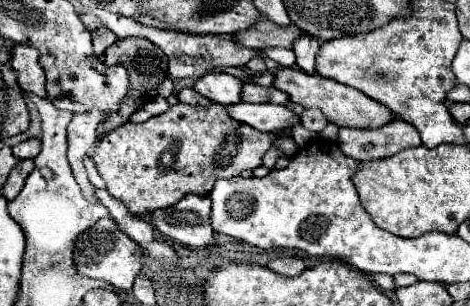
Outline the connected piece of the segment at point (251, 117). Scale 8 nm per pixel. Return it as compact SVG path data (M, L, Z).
M233 104L227 106L227 112L259 132L285 132L299 124L299 114L293 112L289 106L277 106L277 104Z

